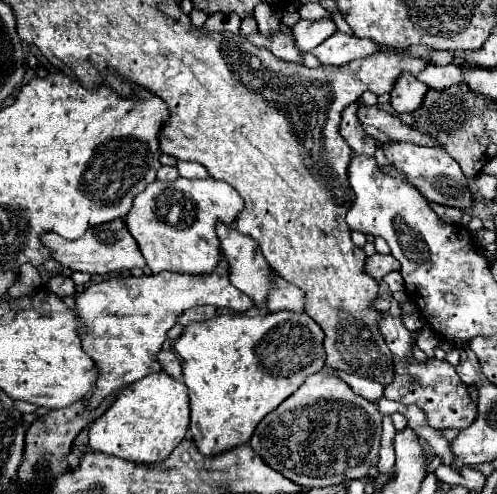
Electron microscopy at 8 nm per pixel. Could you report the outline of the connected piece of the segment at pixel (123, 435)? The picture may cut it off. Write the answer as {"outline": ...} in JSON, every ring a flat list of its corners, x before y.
{"outline":[[160,371,128,385,118,395,114,405,92,423,90,447,94,451,134,463,158,463,170,457,170,453,186,437,188,425,190,407,186,385]]}

